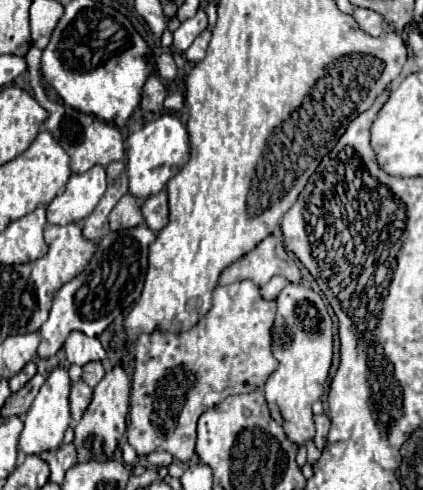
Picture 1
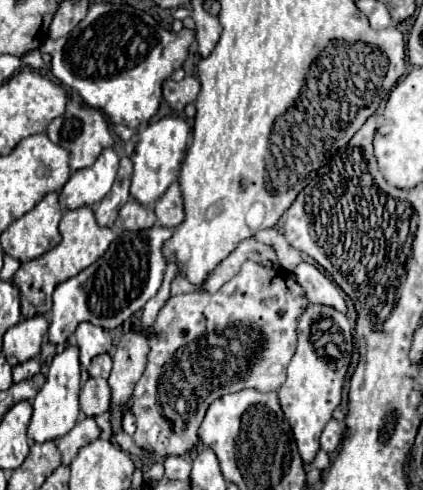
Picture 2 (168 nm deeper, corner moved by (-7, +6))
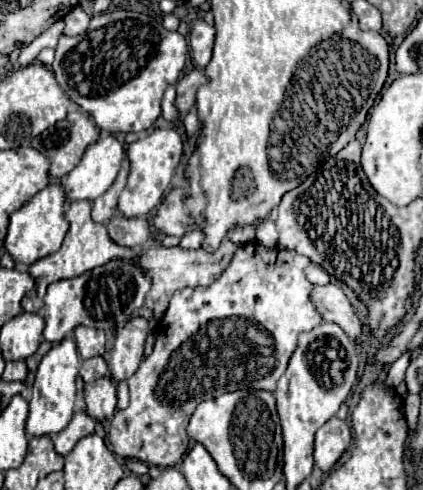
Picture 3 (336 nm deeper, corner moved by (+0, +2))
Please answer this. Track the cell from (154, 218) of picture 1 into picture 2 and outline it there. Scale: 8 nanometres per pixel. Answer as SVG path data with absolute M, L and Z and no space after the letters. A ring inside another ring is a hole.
M177 181L163 193L161 199L157 199L155 215L157 215L157 221L169 229L177 227L183 221L183 199L181 199Z

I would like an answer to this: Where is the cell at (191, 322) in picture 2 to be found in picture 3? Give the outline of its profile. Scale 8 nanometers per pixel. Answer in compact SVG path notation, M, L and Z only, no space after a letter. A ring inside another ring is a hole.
M244 243L238 245L230 265L214 283L208 287L180 289L172 297L166 315L156 325L156 345L152 355L144 357L138 371L128 379L130 405L116 411L110 423L108 441L114 453L156 467L176 467L188 449L190 439L186 427L198 403L212 399L218 393L238 389L274 391L294 349L298 347L298 335L312 331L322 323L322 315L310 299L314 285L304 273L308 265L312 265L312 261L292 249Z

